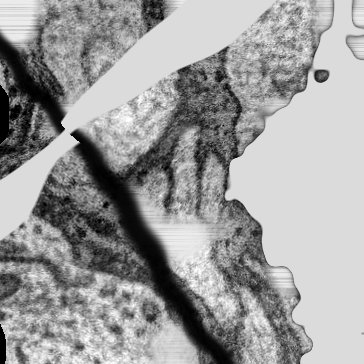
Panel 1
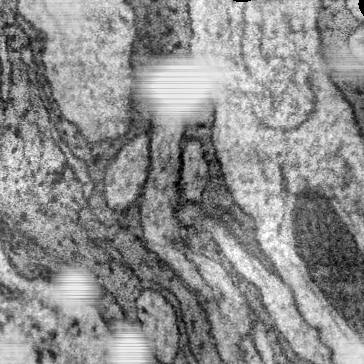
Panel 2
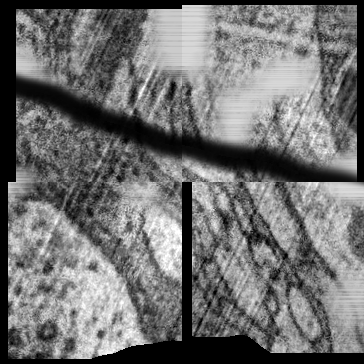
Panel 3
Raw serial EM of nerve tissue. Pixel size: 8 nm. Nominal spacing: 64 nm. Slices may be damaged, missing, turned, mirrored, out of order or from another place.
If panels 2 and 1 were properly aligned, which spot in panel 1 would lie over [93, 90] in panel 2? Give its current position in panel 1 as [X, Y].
[94, 71]

